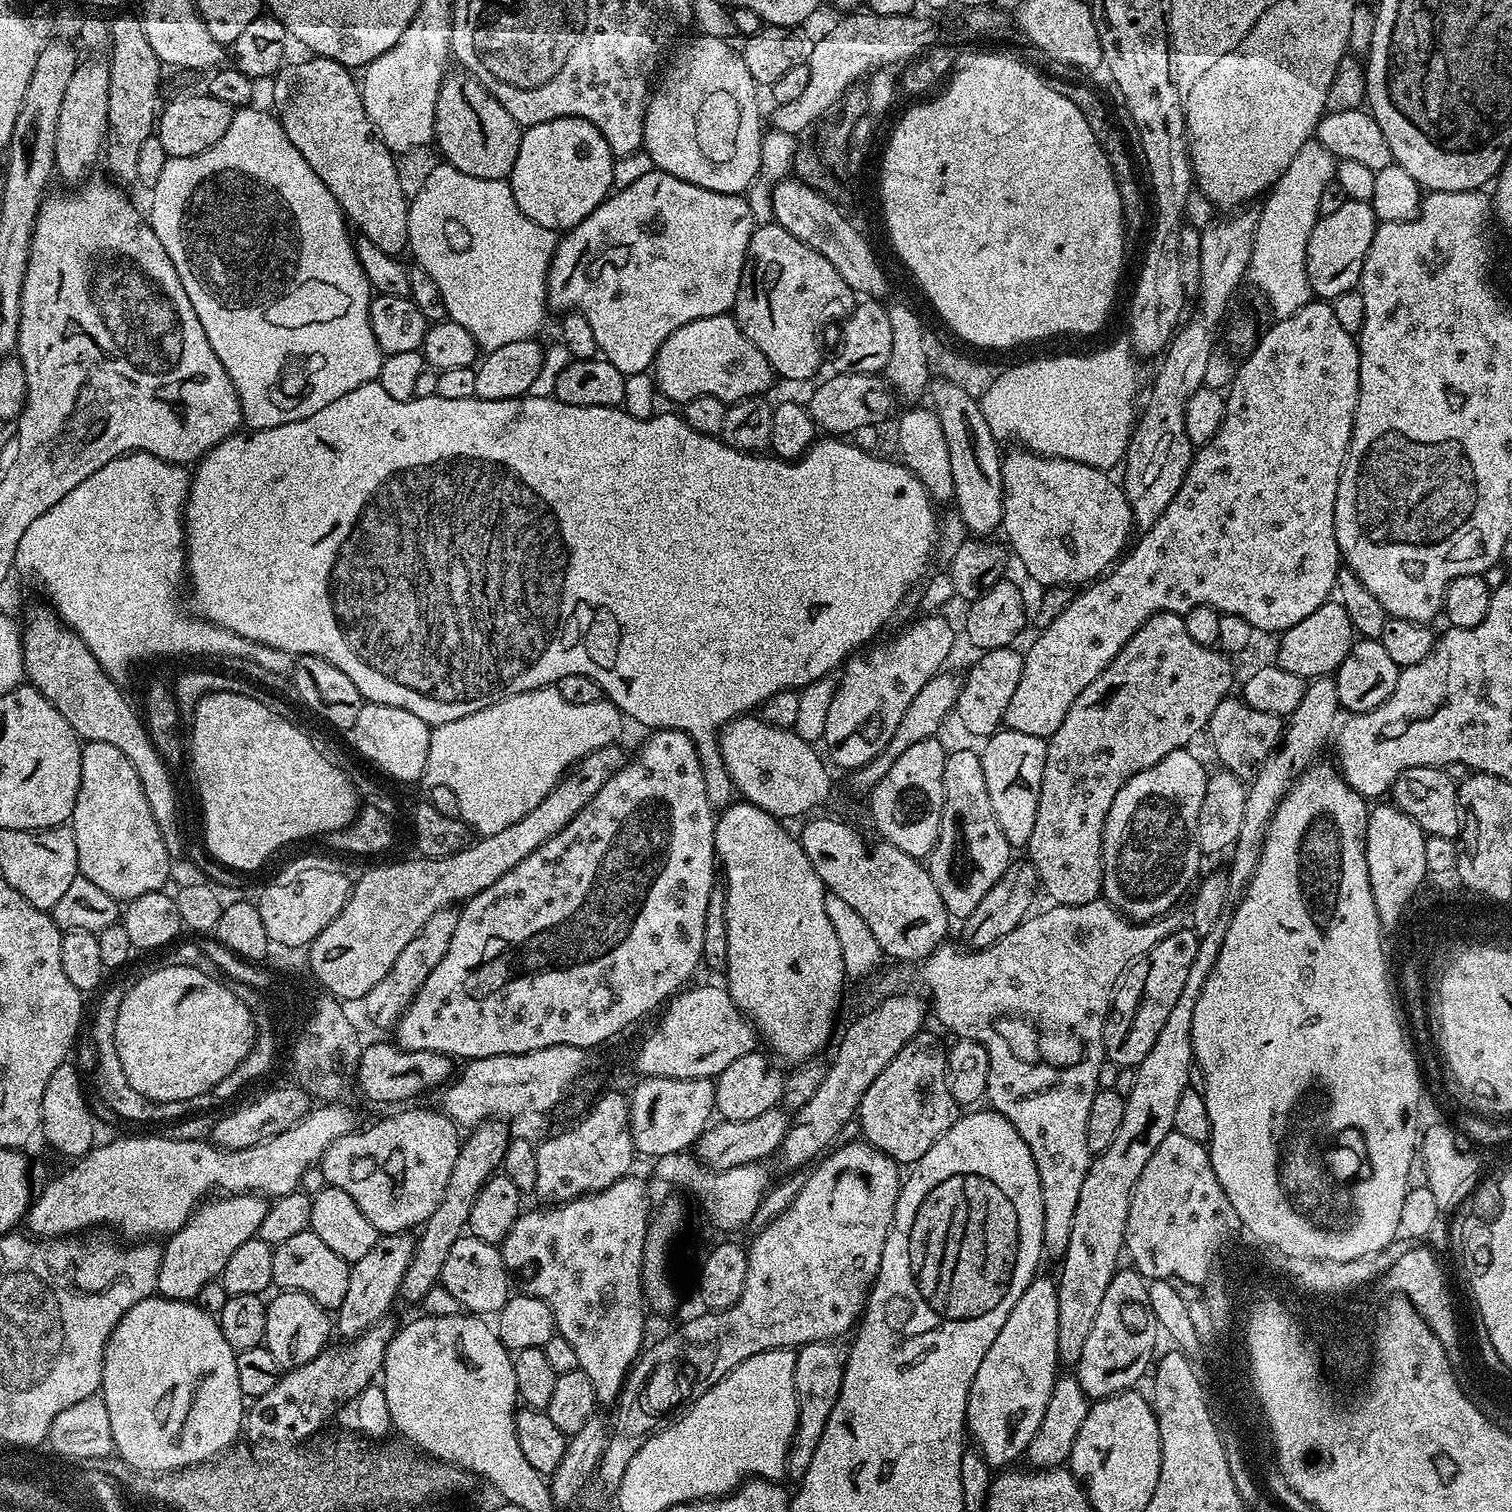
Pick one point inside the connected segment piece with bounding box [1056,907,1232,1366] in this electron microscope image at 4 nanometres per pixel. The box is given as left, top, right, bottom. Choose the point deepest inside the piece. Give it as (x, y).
(1097, 1238)

